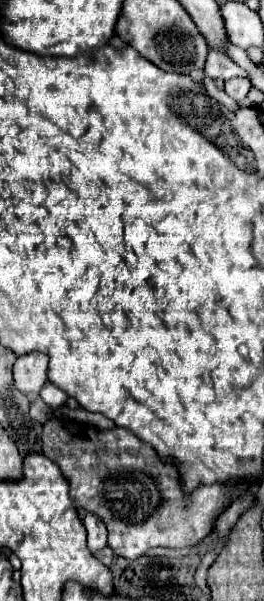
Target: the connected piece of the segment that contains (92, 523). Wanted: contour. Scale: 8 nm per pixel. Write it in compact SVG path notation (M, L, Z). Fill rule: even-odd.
M87 514L83 520L85 528L87 528L87 542L89 542L89 550L97 552L101 548L107 546L107 528L103 526L103 520L95 514Z

